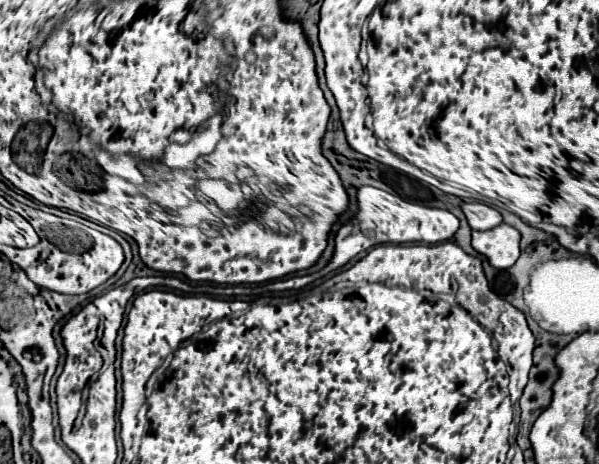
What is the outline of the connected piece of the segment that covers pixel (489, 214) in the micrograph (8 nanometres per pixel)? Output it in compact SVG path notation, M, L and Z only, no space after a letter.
M464 202L462 212L470 224L472 230L490 230L502 224L502 216L498 210L482 204L482 202Z

